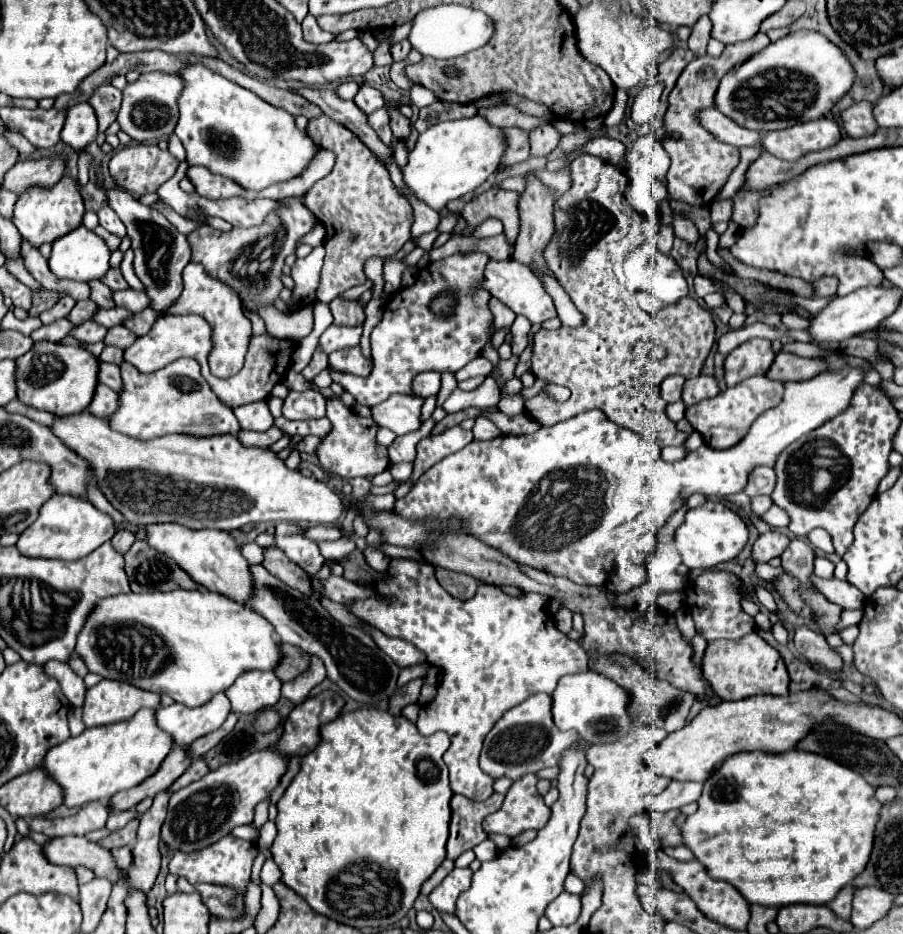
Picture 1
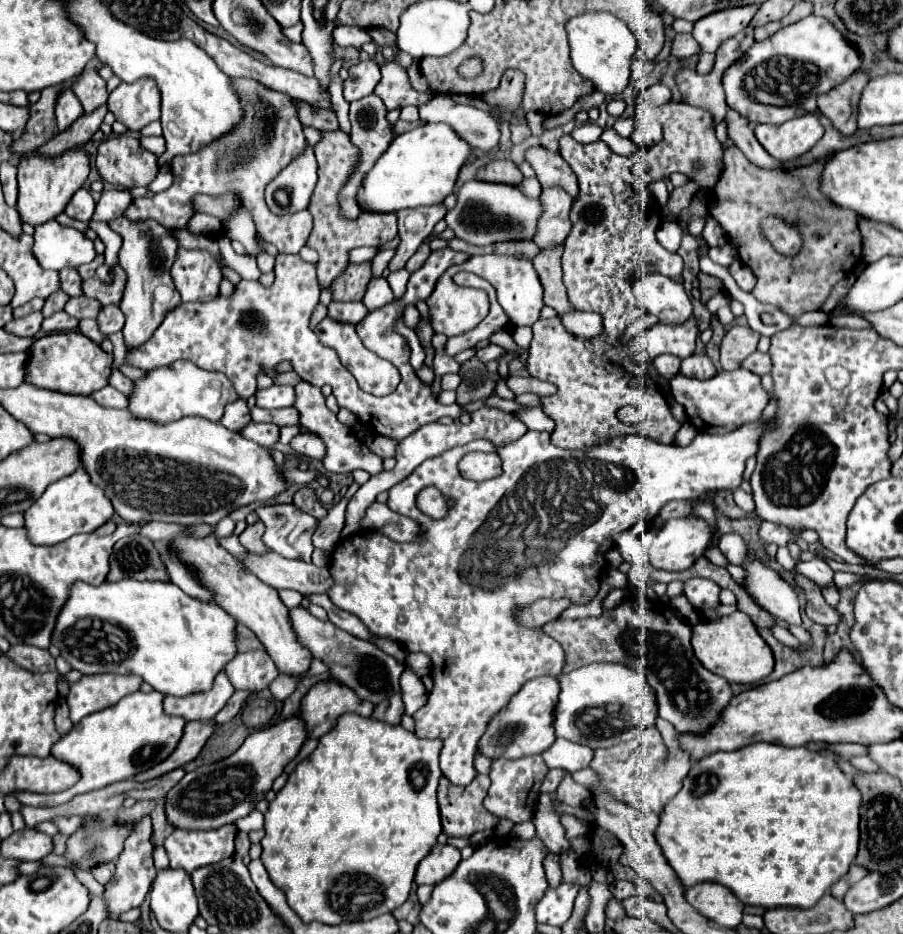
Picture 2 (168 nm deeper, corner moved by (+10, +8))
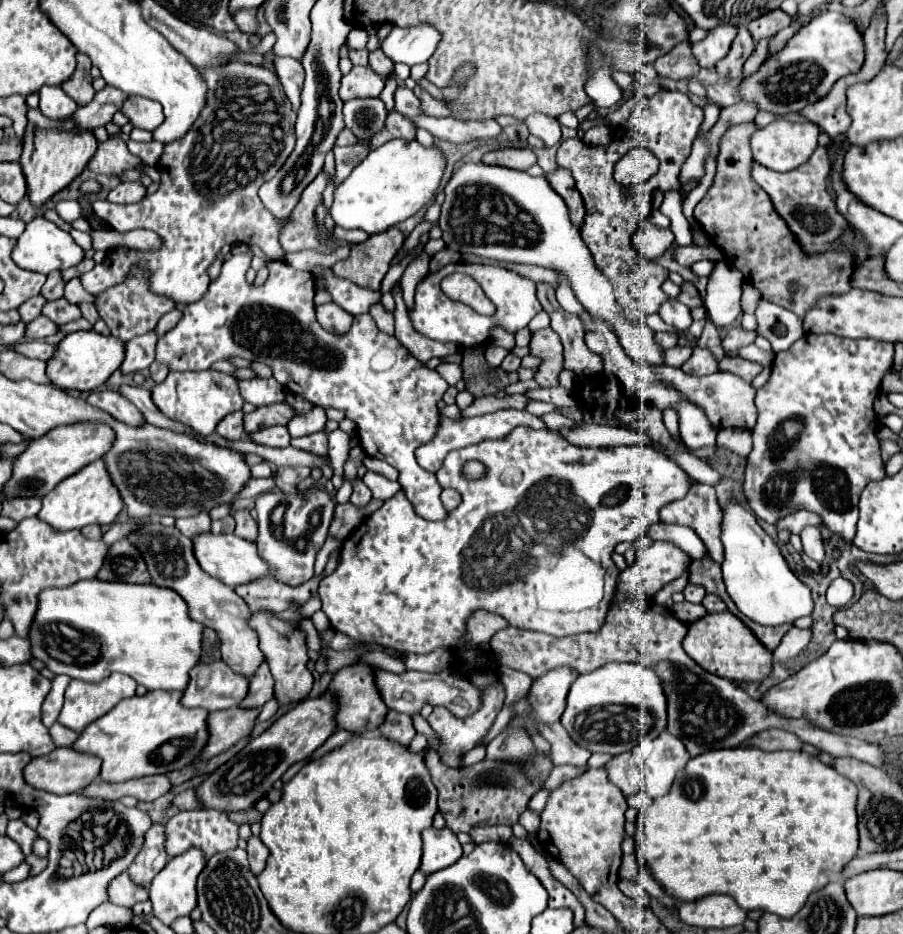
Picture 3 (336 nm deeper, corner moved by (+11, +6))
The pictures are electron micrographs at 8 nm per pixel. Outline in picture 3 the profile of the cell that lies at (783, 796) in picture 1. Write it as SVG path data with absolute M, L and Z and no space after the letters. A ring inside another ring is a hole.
M738 746L738 748L724 748L724 750L710 750L696 758L690 758L688 766L676 776L676 782L672 784L670 792L662 798L656 798L644 812L642 822L638 824L636 832L636 854L640 854L642 864L652 872L654 880L666 888L672 896L676 896L682 902L698 900L708 894L728 894L732 896L738 906L745 911L762 910L770 912L782 918L792 918L798 914L808 896L824 888L840 870L854 858L858 850L858 816L856 816L856 786L840 776L834 768L824 766L818 758L808 756L806 752L790 752L790 750L776 750L776 752L764 752L754 746Z

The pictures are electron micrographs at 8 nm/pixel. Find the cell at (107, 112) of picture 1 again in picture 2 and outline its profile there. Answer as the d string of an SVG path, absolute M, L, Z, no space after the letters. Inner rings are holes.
M91 64L85 66L79 78L71 84L71 90L83 104L85 112L93 112L97 106L105 104L109 96L109 92L105 90L105 80L97 74L97 70Z

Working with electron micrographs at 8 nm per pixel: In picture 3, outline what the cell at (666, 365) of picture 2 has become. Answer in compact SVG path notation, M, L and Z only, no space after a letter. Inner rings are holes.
M676 346L676 348L670 348L670 350L664 350L662 356L664 356L664 362L668 366L676 366L680 368L692 354L692 348L684 348L684 346Z

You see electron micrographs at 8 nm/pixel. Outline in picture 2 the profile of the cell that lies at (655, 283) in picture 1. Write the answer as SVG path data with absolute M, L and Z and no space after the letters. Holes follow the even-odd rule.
M651 274L641 280L641 286L647 288L647 294L641 296L643 304L661 322L683 324L693 314L693 304L683 284L677 284L661 274Z

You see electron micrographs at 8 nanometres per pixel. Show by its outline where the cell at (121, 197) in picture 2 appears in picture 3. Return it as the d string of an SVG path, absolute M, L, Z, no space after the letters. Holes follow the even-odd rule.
M120 182L110 194L108 202L112 204L136 204L144 198L146 188L142 182Z

